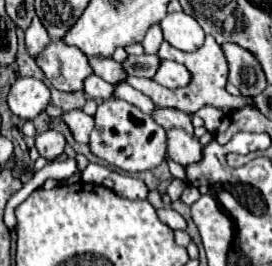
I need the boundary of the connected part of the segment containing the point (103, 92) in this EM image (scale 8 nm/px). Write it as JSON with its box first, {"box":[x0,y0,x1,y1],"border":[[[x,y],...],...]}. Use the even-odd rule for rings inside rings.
{"box":[83,74,115,100],"border":[[[91,74],[87,80],[85,80],[85,90],[83,90],[87,96],[91,98],[101,98],[101,100],[107,100],[113,96],[115,92],[115,84],[109,84],[105,80],[101,80],[99,76]]]}

